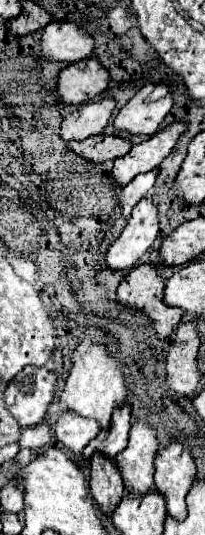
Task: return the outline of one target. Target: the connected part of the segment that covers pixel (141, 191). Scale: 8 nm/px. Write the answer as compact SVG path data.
M158 168L146 172L146 174L136 176L130 184L126 184L126 186L122 188L122 200L120 200L120 202L122 202L122 212L124 212L126 218L130 218L132 208L134 208L134 206L148 194L148 190L154 186L156 176L158 176Z

